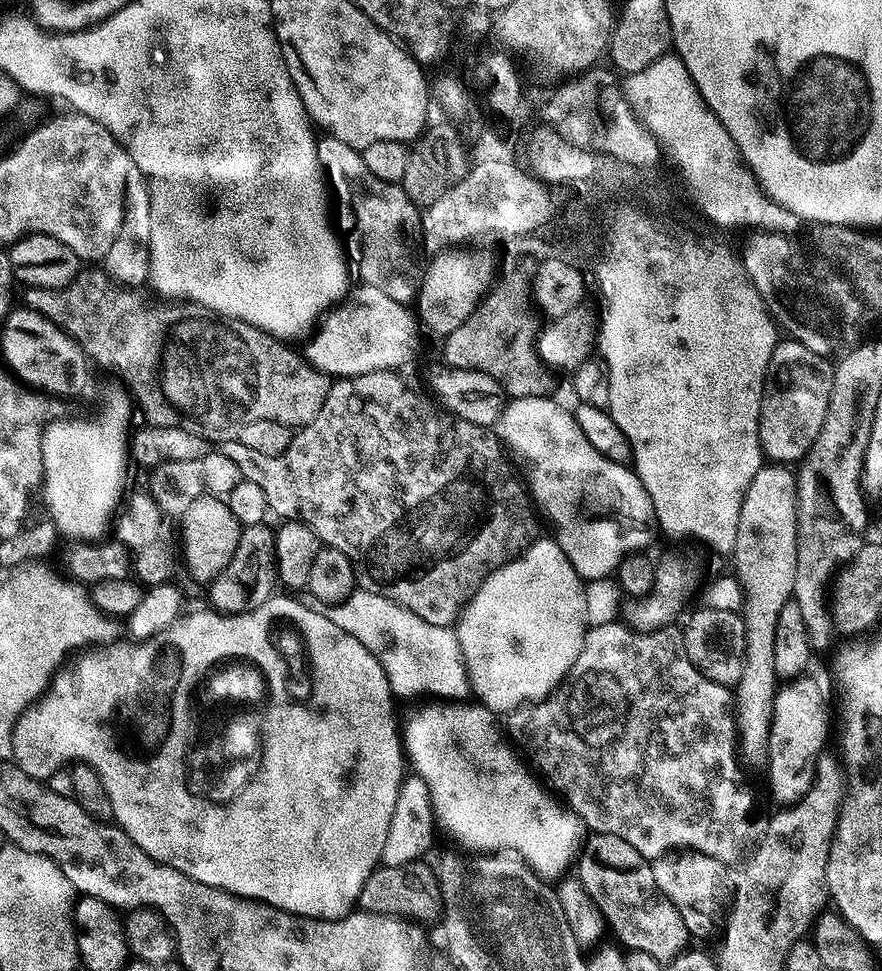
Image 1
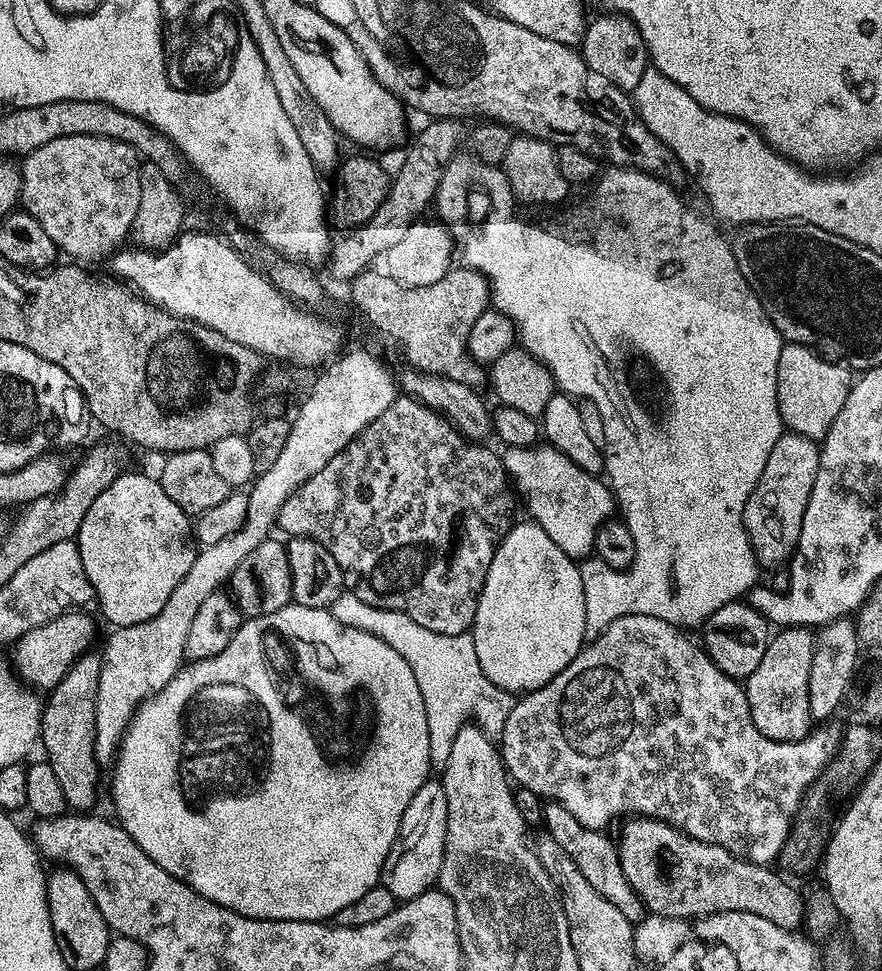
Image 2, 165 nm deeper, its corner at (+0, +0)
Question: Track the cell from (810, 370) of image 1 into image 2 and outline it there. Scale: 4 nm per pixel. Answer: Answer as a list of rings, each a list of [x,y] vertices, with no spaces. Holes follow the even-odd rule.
[[[788,342],[781,347],[778,354],[776,402],[778,414],[787,431],[797,432],[799,436],[817,442],[823,441],[834,418],[838,418],[838,410],[850,403],[854,391],[854,376],[852,380],[851,374],[843,366],[835,359],[817,354],[806,344]]]

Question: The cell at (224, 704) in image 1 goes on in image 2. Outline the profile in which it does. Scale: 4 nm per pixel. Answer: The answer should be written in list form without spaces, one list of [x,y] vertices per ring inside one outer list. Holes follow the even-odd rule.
[[[293,602],[282,610],[274,610],[274,614],[269,616],[254,616],[245,619],[236,629],[226,650],[222,650],[222,654],[218,654],[214,658],[185,663],[167,686],[160,692],[154,693],[149,700],[140,703],[140,707],[132,715],[124,737],[120,739],[120,747],[117,748],[114,763],[111,765],[111,767],[113,766],[112,804],[116,807],[117,817],[115,816],[115,819],[120,827],[128,831],[130,838],[134,838],[134,842],[138,842],[138,846],[142,846],[144,853],[150,858],[154,858],[154,862],[158,862],[158,866],[162,866],[162,870],[166,870],[166,874],[174,874],[174,878],[178,878],[184,884],[189,884],[195,892],[202,894],[202,898],[210,898],[210,902],[218,902],[218,906],[232,908],[238,914],[248,916],[251,920],[328,922],[336,917],[338,910],[342,910],[342,906],[350,906],[350,902],[362,898],[362,894],[366,894],[366,890],[377,887],[381,883],[384,863],[394,846],[396,835],[400,833],[402,814],[406,814],[406,806],[410,806],[410,798],[414,798],[416,791],[430,779],[428,768],[430,769],[431,764],[428,731],[426,730],[426,708],[422,702],[422,692],[418,690],[418,680],[414,678],[414,670],[410,670],[410,662],[406,662],[406,658],[402,658],[402,654],[398,654],[398,650],[394,650],[389,644],[382,642],[382,638],[378,638],[366,630],[358,630],[354,626],[346,626],[342,622],[338,622],[338,618],[334,618],[329,609],[307,608]]]

